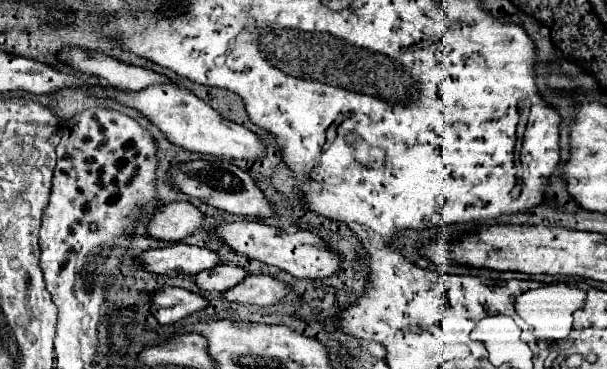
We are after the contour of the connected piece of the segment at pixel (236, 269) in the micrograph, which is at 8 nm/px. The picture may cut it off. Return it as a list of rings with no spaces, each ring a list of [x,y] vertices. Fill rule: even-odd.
[[[220,264],[212,270],[200,272],[196,274],[196,284],[202,290],[218,290],[218,292],[226,292],[228,288],[234,288],[236,284],[240,284],[240,280],[244,280],[248,276],[248,272],[236,264]]]

